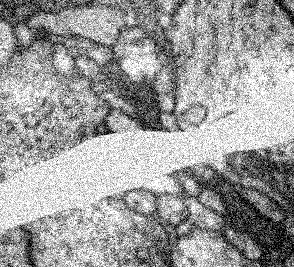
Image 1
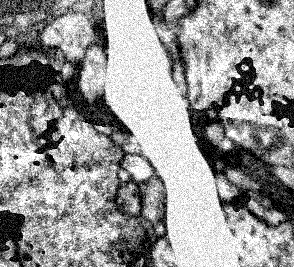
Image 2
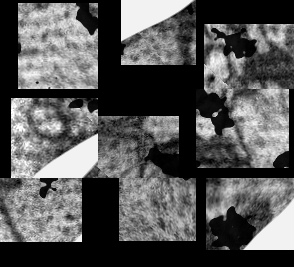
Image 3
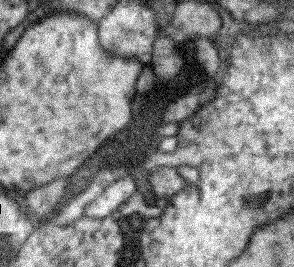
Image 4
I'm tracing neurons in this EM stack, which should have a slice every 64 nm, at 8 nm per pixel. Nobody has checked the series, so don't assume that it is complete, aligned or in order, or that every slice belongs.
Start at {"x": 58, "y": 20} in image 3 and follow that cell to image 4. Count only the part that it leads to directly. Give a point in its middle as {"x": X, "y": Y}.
{"x": 61, "y": 95}

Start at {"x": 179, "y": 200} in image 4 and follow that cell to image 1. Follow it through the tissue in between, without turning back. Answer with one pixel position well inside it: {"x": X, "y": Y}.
{"x": 141, "y": 202}

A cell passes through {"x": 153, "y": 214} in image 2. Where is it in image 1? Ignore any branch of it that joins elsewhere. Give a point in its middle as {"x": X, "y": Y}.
{"x": 171, "y": 208}

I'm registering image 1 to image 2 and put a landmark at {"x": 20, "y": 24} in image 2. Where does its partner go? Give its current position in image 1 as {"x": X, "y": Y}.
{"x": 26, "y": 4}

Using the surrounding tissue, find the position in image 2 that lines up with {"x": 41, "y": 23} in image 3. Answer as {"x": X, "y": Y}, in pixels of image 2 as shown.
{"x": 257, "y": 42}

